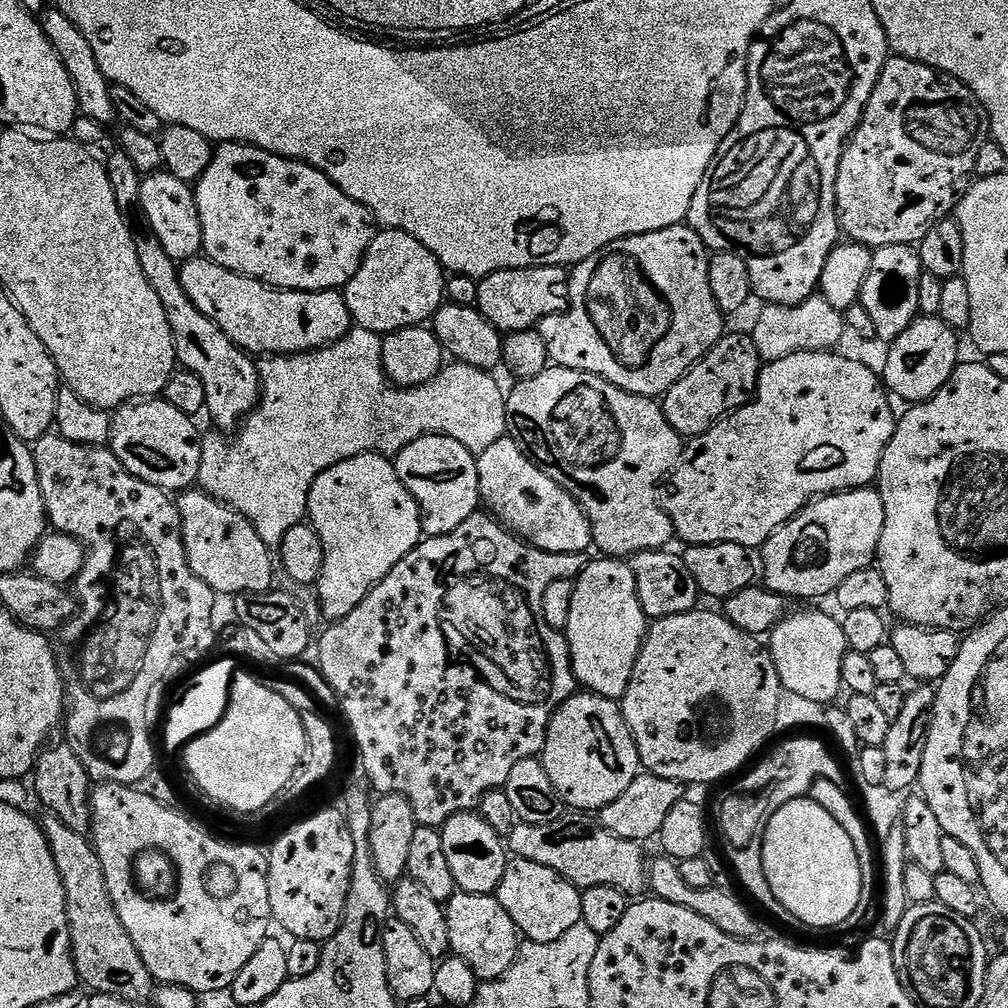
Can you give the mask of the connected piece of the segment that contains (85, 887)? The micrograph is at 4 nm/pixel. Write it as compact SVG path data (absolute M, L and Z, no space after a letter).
M48 814L42 820L44 836L48 839L50 854L54 854L54 866L62 878L66 890L66 918L72 939L72 960L76 964L77 979L92 988L93 993L114 993L134 1006L153 999L156 981L142 962L142 954L134 950L118 910L110 898L106 886L106 874L102 874L102 862L96 848L85 833L70 830L57 816Z

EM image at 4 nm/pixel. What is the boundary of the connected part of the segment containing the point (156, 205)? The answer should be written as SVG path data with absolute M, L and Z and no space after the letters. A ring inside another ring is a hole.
M161 170L142 179L142 210L152 227L152 233L162 242L166 254L177 262L192 260L201 255L202 218L198 218L198 202L193 185L174 178L167 170Z

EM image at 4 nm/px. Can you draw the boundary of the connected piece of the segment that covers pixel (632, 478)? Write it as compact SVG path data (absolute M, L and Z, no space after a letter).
M549 366L538 378L533 380L521 380L515 385L513 392L507 393L506 399L506 426L507 435L513 440L522 451L546 474L546 478L554 478L562 490L566 490L575 500L580 503L580 509L586 514L586 518L592 527L592 543L598 549L601 548L603 555L608 558L631 558L638 552L654 552L664 550L669 547L668 544L674 540L672 523L670 518L664 512L662 496L658 489L662 481L671 473L672 469L680 462L680 453L682 451L682 437L679 432L674 431L670 422L666 418L663 407L653 397L635 396L594 374L586 374L578 370L569 368L558 368Z

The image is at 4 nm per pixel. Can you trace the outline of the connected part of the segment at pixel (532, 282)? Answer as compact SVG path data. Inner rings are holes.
M567 267L498 270L479 281L476 307L501 334L536 328L546 318L566 311L569 279L570 272Z

